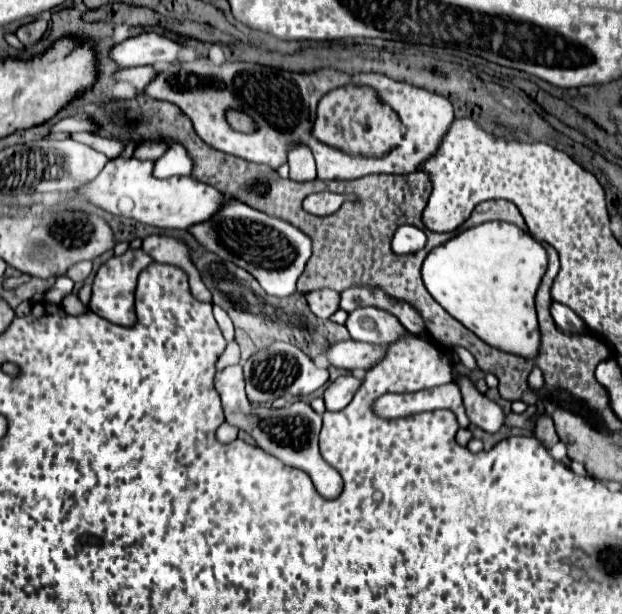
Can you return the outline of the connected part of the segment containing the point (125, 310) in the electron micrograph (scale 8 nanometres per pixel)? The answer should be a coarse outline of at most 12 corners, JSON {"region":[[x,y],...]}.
{"region":[[127,250],[95,274],[89,310],[133,326],[137,276],[151,256]]}

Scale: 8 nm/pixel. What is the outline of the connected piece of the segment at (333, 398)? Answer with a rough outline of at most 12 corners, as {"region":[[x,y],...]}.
{"region":[[339,376],[325,390],[327,410],[343,410],[361,380]]}

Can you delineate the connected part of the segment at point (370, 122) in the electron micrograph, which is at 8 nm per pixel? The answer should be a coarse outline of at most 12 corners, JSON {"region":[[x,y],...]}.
{"region":[[373,88],[319,100],[311,132],[349,156],[399,146],[403,122]]}

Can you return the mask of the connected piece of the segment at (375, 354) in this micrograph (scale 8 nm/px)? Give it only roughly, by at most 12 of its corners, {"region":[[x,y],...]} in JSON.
{"region":[[347,340],[327,350],[331,364],[371,370],[385,354],[383,346]]}

